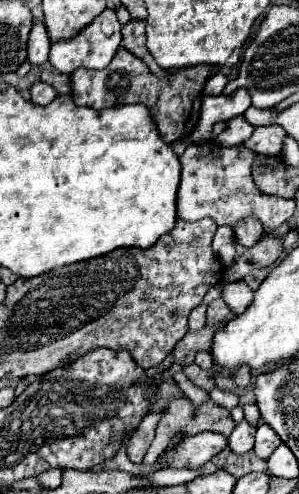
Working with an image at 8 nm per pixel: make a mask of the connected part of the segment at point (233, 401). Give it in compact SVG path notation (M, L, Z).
M214 388L214 390L210 392L210 398L212 398L218 406L222 406L224 410L228 410L228 412L232 412L232 410L238 406L238 396L232 394L232 392L222 392L222 390Z

